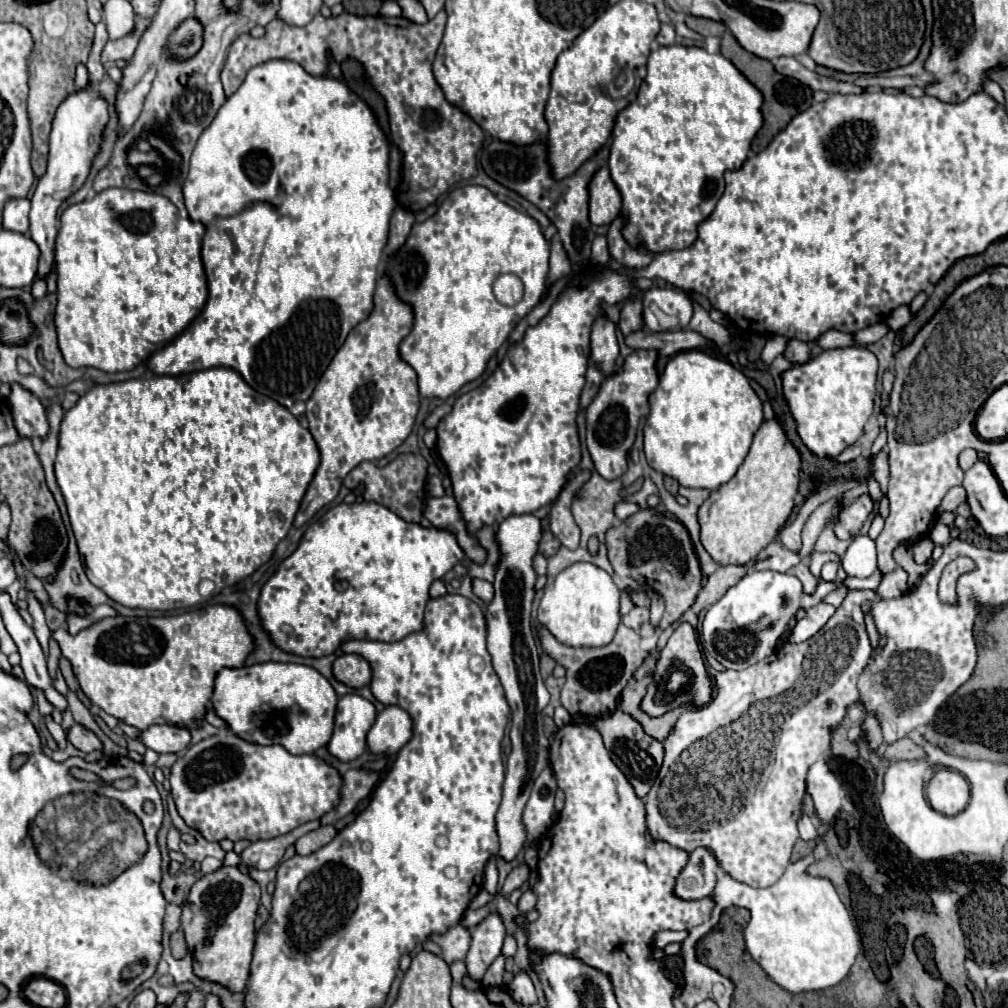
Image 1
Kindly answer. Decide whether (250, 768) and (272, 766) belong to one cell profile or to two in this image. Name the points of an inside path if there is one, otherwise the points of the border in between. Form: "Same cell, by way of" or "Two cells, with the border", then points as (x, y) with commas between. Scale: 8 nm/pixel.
Same cell, by way of (255, 758)

